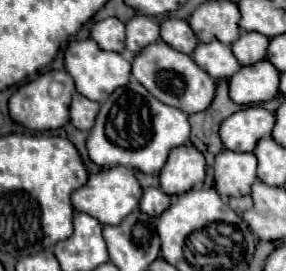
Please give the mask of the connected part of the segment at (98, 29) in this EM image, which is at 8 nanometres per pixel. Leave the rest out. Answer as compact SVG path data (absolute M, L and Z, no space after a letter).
M108 17L94 23L90 35L102 51L116 51L116 53L124 51L124 37L126 37L124 23L118 21L116 17Z

